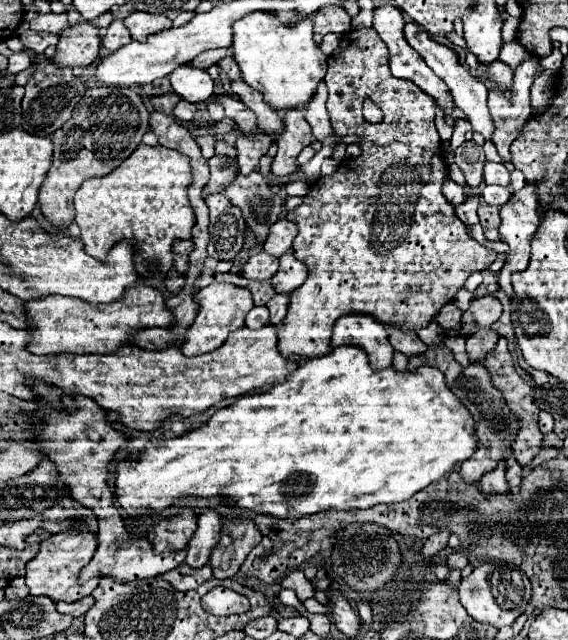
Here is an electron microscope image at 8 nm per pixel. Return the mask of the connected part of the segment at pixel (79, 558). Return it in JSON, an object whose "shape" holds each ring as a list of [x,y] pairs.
{"shape":[[[69,529],[69,531],[51,535],[49,539],[41,541],[39,555],[27,563],[25,581],[29,587],[29,595],[33,595],[33,597],[45,595],[51,601],[65,601],[65,603],[75,603],[75,601],[91,595],[91,591],[97,587],[99,579],[89,579],[83,585],[79,585],[77,579],[79,579],[79,571],[89,563],[95,549],[97,549],[97,537],[87,531]]]}

